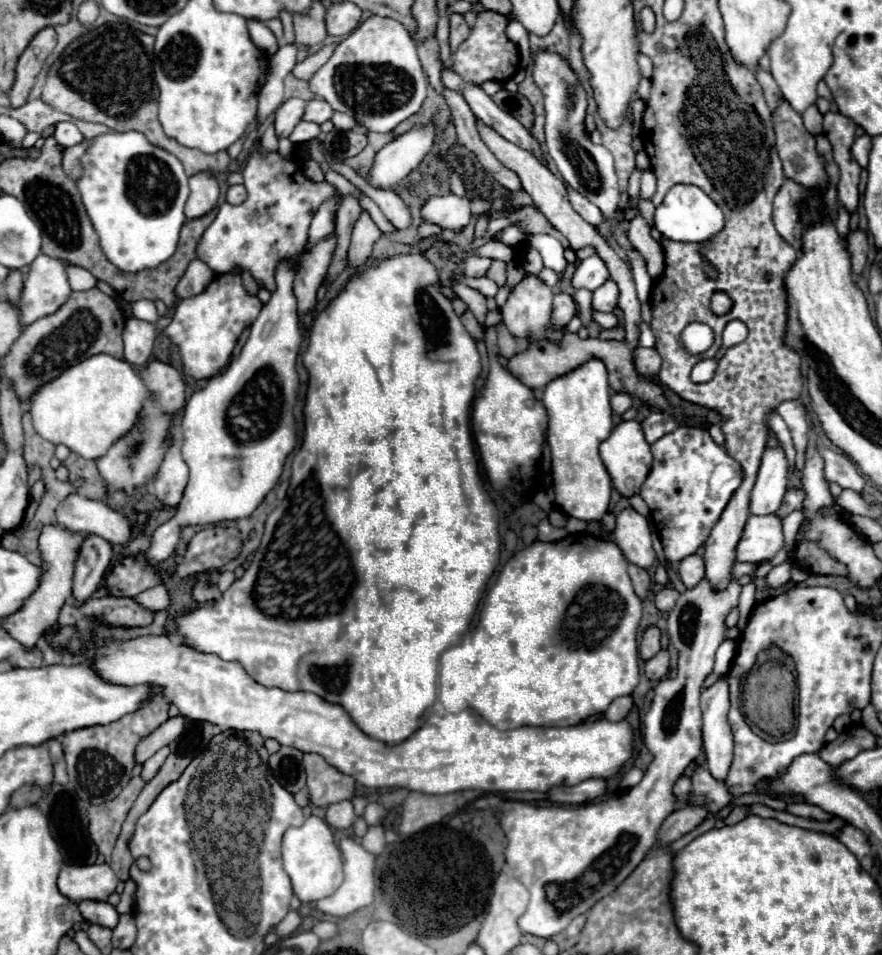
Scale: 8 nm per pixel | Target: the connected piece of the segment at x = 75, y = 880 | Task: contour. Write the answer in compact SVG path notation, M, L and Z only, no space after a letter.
M64 864L58 874L58 888L74 902L106 900L118 886L118 878L108 864L76 866Z

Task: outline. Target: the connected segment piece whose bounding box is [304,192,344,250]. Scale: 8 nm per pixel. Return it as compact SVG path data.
M336 192L334 196L330 196L328 200L324 200L324 204L320 204L320 208L316 210L312 222L310 222L310 230L308 230L308 242L304 246L304 250L312 250L318 242L328 240L336 228L336 212L340 208L340 200L344 198L344 194Z

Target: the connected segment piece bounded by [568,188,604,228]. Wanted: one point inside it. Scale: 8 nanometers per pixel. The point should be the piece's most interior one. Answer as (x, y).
(585, 208)

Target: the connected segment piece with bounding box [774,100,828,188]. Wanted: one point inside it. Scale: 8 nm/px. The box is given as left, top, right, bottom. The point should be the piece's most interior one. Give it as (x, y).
(797, 150)

